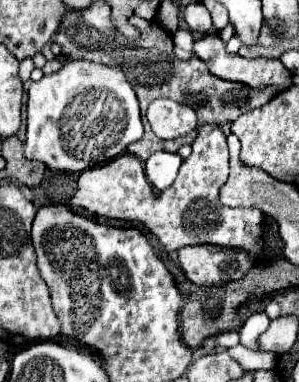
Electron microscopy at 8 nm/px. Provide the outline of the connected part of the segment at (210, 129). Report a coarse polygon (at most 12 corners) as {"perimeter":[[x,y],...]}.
{"perimeter":[[203,125],[157,193],[135,155],[83,171],[71,205],[137,221],[167,253],[263,259],[263,213],[219,205],[221,127]]}

